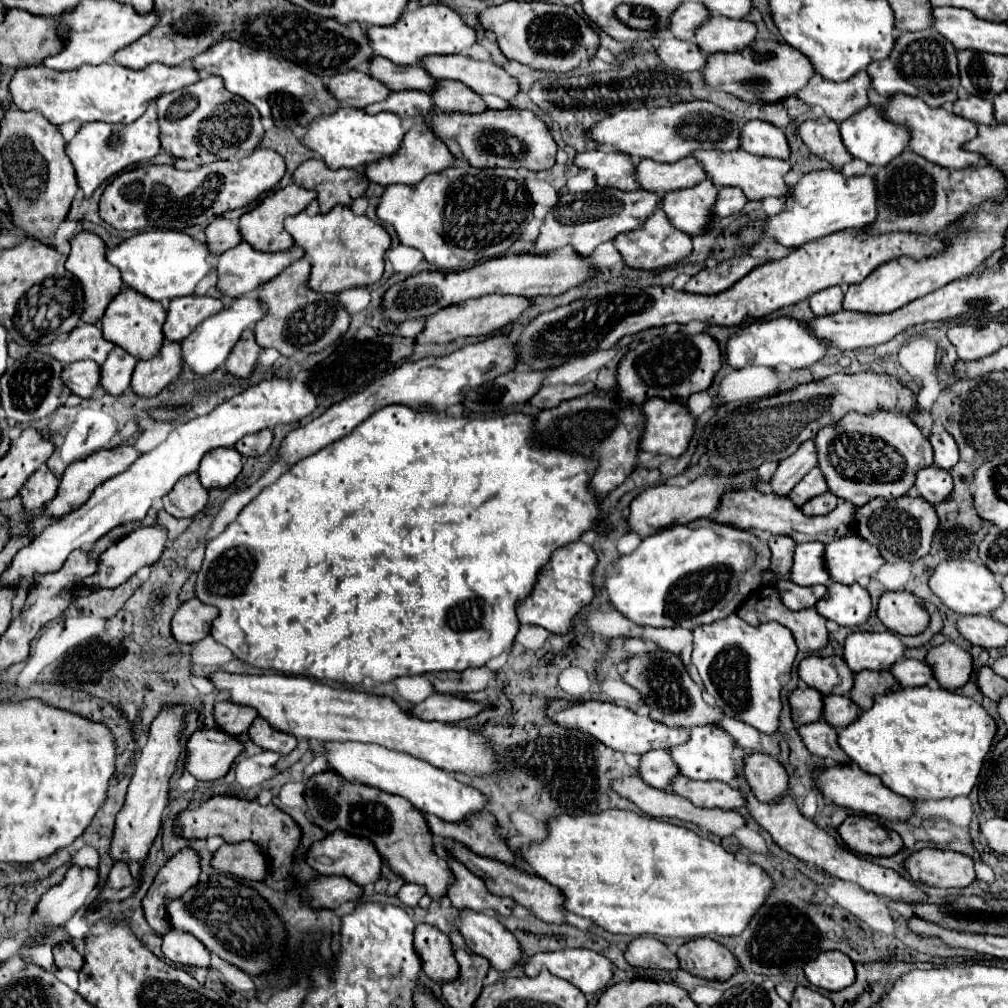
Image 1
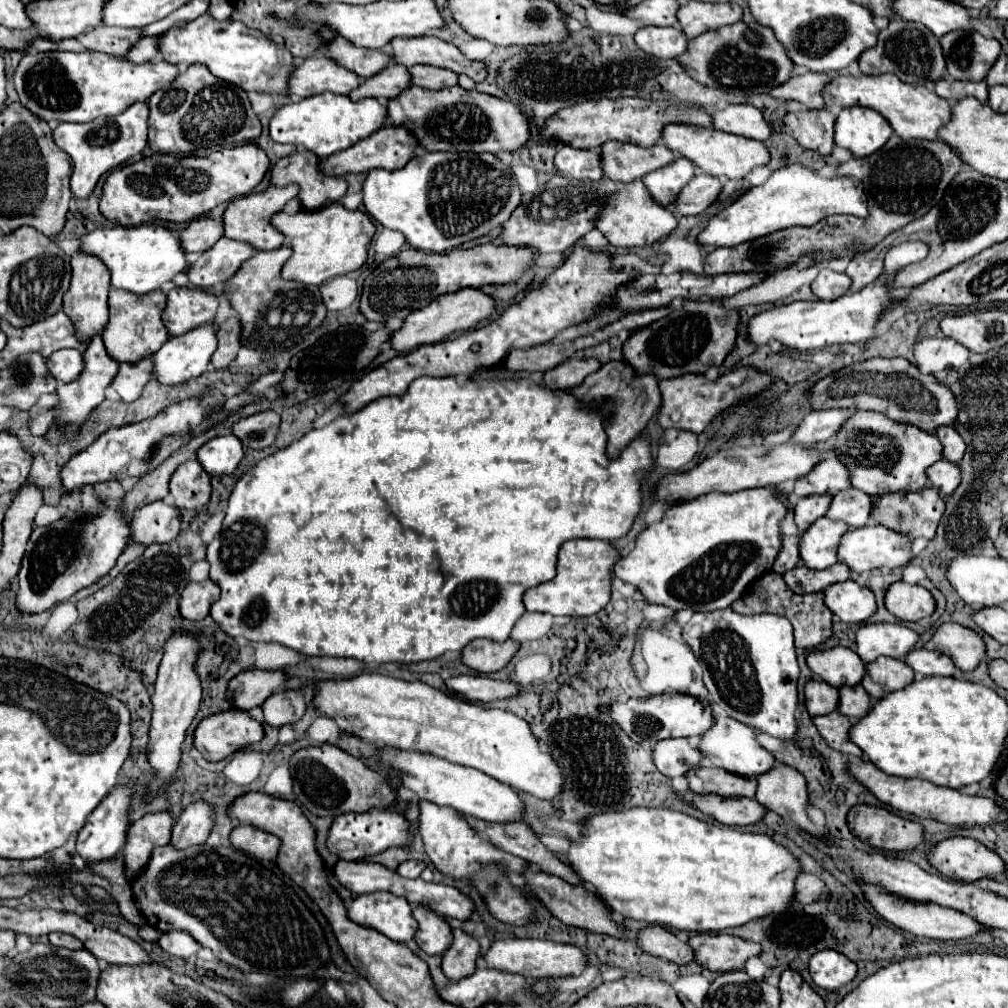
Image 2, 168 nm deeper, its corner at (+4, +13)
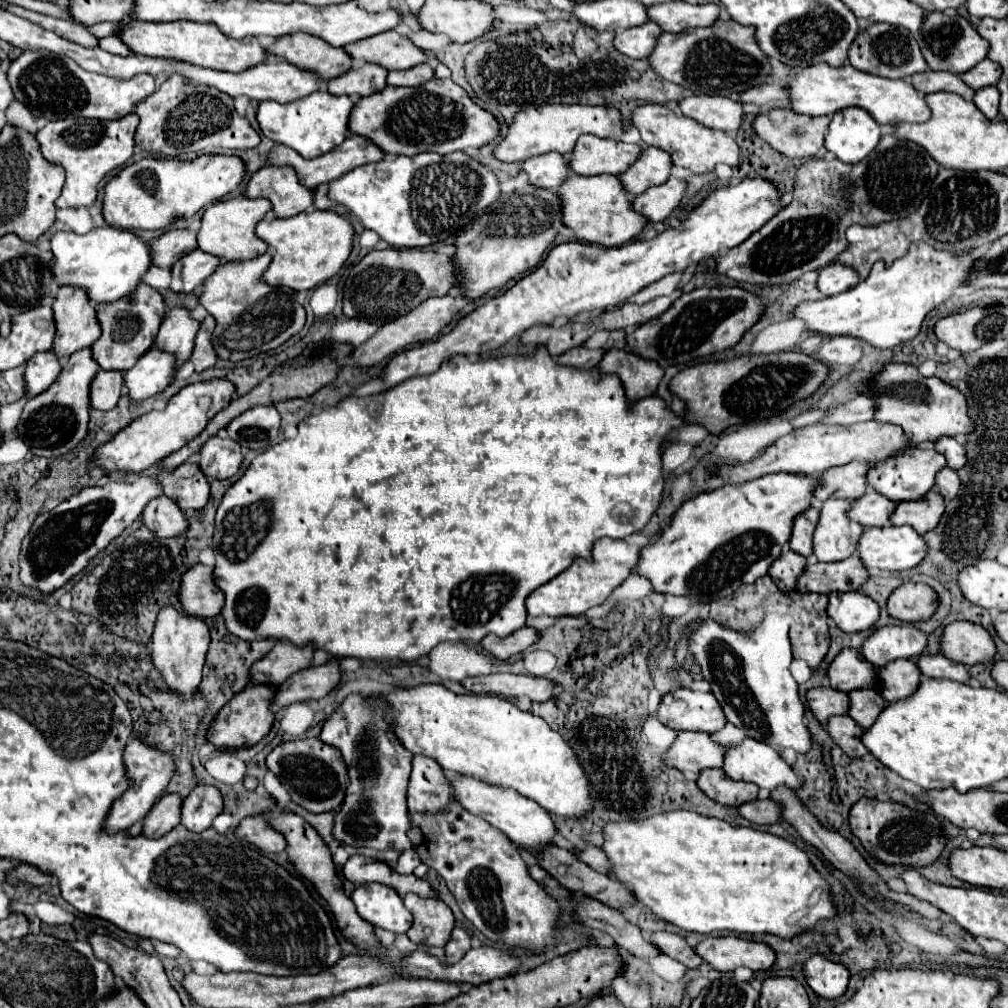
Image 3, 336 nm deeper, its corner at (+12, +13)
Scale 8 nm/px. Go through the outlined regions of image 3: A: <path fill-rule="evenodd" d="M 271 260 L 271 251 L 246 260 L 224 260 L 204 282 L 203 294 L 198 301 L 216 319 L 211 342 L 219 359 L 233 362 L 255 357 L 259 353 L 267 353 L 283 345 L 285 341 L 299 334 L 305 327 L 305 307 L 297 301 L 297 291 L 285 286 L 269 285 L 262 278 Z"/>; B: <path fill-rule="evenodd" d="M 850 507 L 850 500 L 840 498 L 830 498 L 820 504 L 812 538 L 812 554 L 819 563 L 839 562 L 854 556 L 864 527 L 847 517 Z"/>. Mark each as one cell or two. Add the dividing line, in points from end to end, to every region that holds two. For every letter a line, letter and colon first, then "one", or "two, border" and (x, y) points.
A: one
B: one

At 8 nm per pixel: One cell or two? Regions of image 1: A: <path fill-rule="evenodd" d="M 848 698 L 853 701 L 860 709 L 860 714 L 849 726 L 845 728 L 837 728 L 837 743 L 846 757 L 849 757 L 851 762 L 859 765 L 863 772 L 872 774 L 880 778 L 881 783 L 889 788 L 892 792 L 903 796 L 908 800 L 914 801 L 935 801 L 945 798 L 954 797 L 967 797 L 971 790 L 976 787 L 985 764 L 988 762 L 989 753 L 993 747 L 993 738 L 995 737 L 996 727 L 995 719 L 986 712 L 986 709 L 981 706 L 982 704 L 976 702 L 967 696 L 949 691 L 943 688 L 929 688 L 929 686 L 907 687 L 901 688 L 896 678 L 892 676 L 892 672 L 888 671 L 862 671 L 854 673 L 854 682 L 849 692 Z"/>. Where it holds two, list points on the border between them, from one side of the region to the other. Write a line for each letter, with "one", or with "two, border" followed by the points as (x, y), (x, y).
A: two, border (900, 689), (877, 694), (872, 699), (870, 706), (860, 711)

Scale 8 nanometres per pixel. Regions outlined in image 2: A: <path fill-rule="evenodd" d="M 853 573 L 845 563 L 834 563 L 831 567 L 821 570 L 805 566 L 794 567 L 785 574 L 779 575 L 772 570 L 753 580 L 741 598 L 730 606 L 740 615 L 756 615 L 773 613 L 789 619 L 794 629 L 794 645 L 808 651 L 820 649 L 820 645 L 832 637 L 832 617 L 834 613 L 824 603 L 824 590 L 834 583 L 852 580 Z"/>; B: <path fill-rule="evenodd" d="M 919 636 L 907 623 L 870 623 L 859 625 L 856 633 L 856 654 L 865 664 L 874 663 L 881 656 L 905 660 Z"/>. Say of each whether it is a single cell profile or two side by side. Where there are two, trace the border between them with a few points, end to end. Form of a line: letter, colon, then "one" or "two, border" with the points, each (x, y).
A: two, border (783, 576), (784, 582), (798, 594), (823, 592)
B: one

